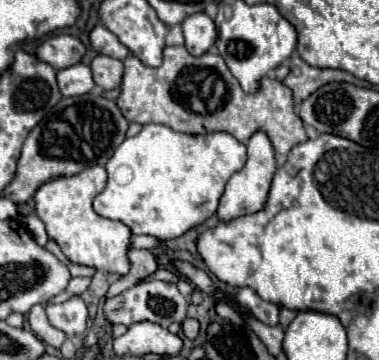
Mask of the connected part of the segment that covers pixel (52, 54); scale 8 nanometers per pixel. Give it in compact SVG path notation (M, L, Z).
M55 35L37 47L37 57L59 71L81 63L81 57L85 55L85 51L87 47L77 37Z

